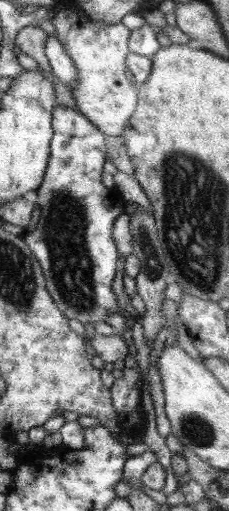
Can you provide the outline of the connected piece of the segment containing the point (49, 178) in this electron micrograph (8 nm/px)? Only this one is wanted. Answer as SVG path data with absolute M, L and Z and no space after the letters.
M58 104L52 109L51 129L49 159L43 180L39 188L35 189L36 205L39 208L37 225L33 232L23 233L22 237L41 267L45 289L49 291L57 309L67 319L93 324L95 321L105 321L119 305L111 290L118 253L112 231L115 218L124 211L125 201L114 190L103 187L100 181L101 167L107 155L105 135L101 131L79 112Z

